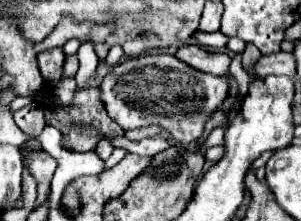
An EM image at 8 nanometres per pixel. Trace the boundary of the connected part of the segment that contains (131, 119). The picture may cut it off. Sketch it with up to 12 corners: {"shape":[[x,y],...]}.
{"shape":[[174,55],[118,63],[100,101],[124,131],[158,125],[190,145],[226,77]]}

